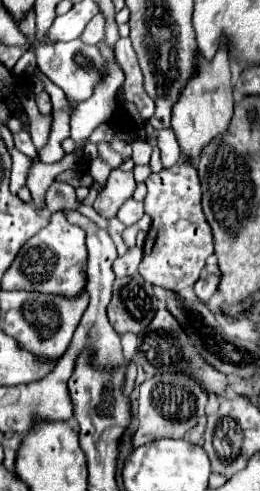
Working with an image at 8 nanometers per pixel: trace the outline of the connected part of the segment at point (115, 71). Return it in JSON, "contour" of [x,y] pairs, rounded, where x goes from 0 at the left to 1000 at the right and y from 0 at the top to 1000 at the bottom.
{"contour":[[[392,84],[385,104],[400,120],[423,128],[408,165],[377,165],[362,177],[362,193],[304,210],[269,240],[269,279],[300,293],[300,308],[342,291],[346,273],[392,251],[419,251],[454,226],[442,193],[477,165],[477,149],[462,132],[438,124],[438,104]]]}

